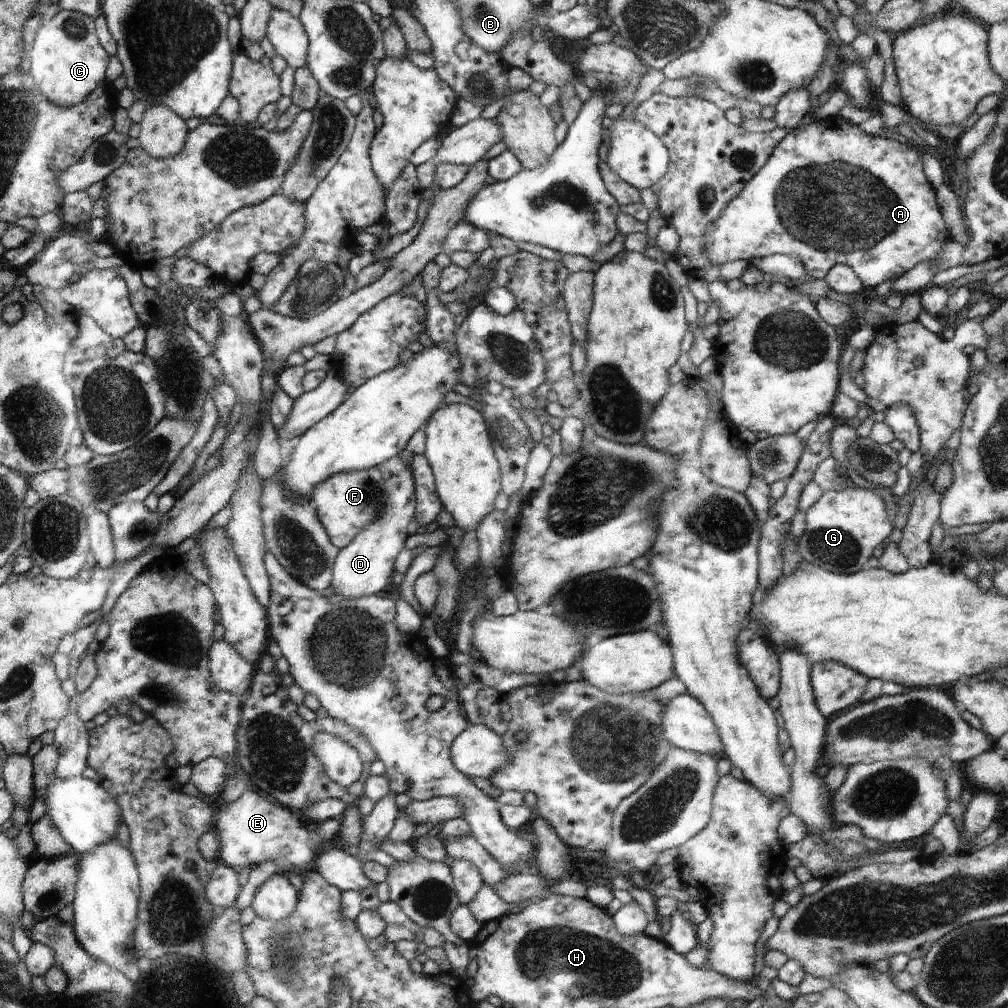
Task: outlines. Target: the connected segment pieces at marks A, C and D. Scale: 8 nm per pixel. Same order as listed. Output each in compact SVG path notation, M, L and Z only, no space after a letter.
M832 115L828 118L814 121L798 126L790 131L774 148L766 164L752 177L749 183L743 188L735 199L732 199L718 218L713 222L710 231L705 232L703 248L707 258L716 265L732 261L751 261L753 258L765 257L768 255L798 256L807 276L814 276L815 279L824 278L826 273L837 264L848 265L856 276L862 281L866 288L876 288L885 280L901 277L918 263L933 263L937 259L942 245L953 238L942 219L941 208L936 201L935 190L928 182L923 171L923 158L916 150L906 145L901 138L892 140L884 139L882 136L867 135L859 125L848 122L844 117Z
M58 9L53 17L43 19L30 51L28 72L34 78L36 90L58 104L78 104L102 82L108 66L108 54L100 46L94 20L86 13Z
M400 452L378 468L385 480L385 511L369 522L348 546L339 549L333 564L333 577L328 592L342 597L358 598L374 595L391 583L394 560L400 554L400 550L405 548L405 540L411 535L408 526L415 519L417 498L415 480L409 464Z

